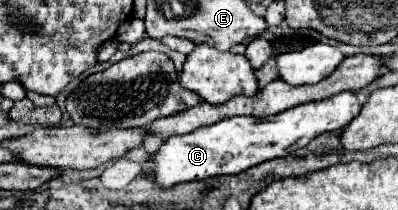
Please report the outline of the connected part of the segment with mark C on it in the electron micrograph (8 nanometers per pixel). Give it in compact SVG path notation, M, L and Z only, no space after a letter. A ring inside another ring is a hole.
M343 91L323 101L291 107L281 115L273 115L267 119L255 119L255 117L223 119L215 125L201 127L187 135L169 137L161 145L161 149L149 159L151 173L155 177L155 183L161 187L173 187L177 183L187 183L187 181L201 181L217 175L235 175L263 161L285 157L295 149L305 147L311 139L315 139L321 133L349 125L359 115L359 111L361 105L357 95L351 91Z

